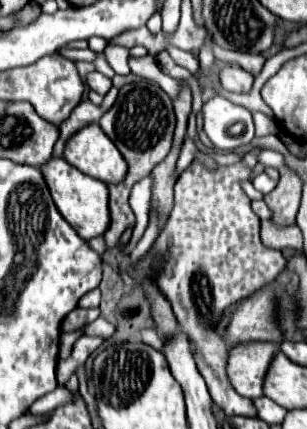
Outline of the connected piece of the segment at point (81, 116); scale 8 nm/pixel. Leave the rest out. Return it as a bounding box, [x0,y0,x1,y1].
[53,100,103,158]

